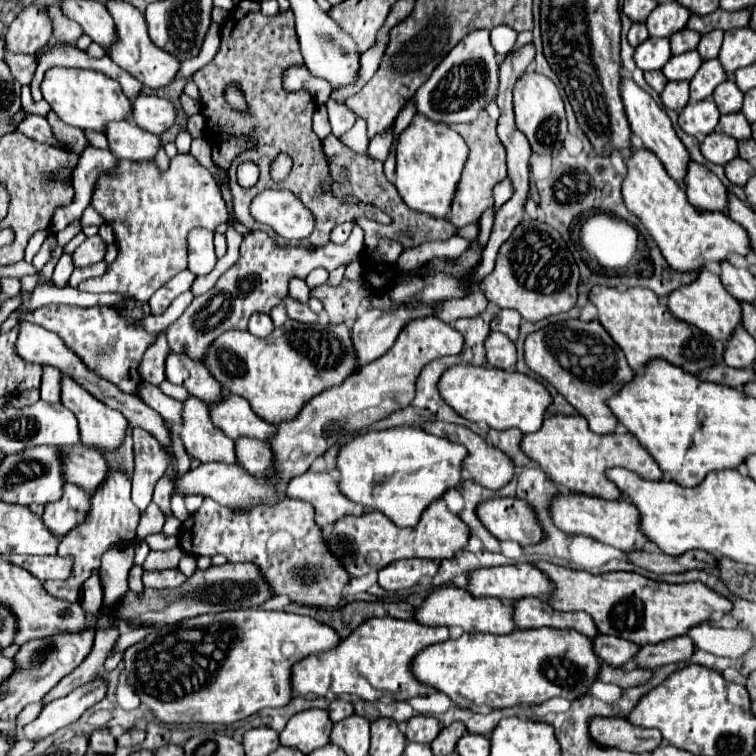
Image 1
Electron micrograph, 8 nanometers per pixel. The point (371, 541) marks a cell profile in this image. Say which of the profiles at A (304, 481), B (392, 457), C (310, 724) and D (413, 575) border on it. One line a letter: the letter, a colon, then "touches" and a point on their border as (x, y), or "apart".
A: touches (346, 514)
B: touches (397, 524)
C: apart
D: touches (408, 558)

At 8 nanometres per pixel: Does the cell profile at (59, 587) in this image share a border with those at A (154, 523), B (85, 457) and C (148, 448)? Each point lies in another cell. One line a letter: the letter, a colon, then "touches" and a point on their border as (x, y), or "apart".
A: touches (137, 525)
B: touches (103, 482)
C: touches (132, 499)

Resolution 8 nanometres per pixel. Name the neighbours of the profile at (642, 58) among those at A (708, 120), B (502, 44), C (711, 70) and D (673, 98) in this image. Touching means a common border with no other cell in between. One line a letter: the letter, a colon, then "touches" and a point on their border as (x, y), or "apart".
A: apart
B: apart
C: apart
D: apart

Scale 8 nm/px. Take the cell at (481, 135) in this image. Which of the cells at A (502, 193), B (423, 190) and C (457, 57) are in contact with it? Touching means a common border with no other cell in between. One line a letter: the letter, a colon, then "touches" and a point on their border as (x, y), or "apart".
A: touches (492, 189)
B: touches (463, 166)
C: touches (470, 121)

